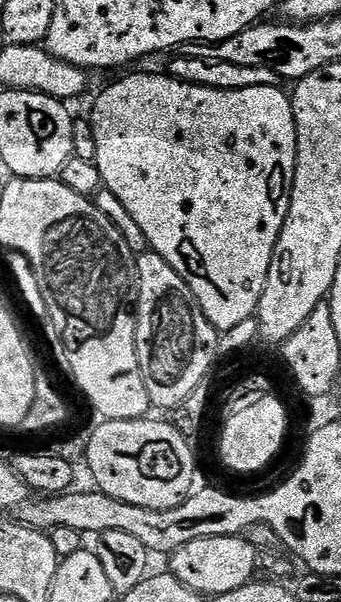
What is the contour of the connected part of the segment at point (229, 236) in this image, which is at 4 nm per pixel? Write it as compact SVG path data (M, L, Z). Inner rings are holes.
M132 74L129 78L120 78L113 86L108 86L96 98L92 106L90 121L96 145L95 164L104 181L103 189L114 192L126 212L134 216L138 228L146 236L149 247L190 284L190 292L194 292L196 303L202 308L206 320L217 330L223 332L242 324L242 320L253 317L262 300L262 288L266 288L266 276L270 272L270 264L274 256L274 248L278 244L278 236L284 227L284 221L292 199L292 181L296 171L296 121L292 111L292 100L287 93L283 94L280 86L246 87L241 90L215 90L209 86L195 86L161 74ZM216 134L224 134L224 142L216 146ZM175 154L184 154L177 162L152 162L152 158L172 158Z

